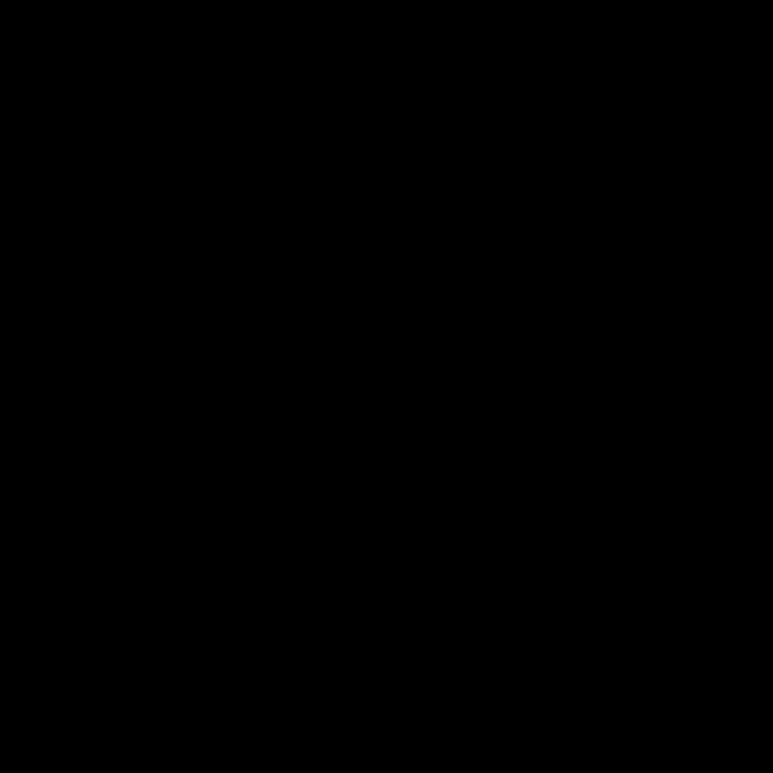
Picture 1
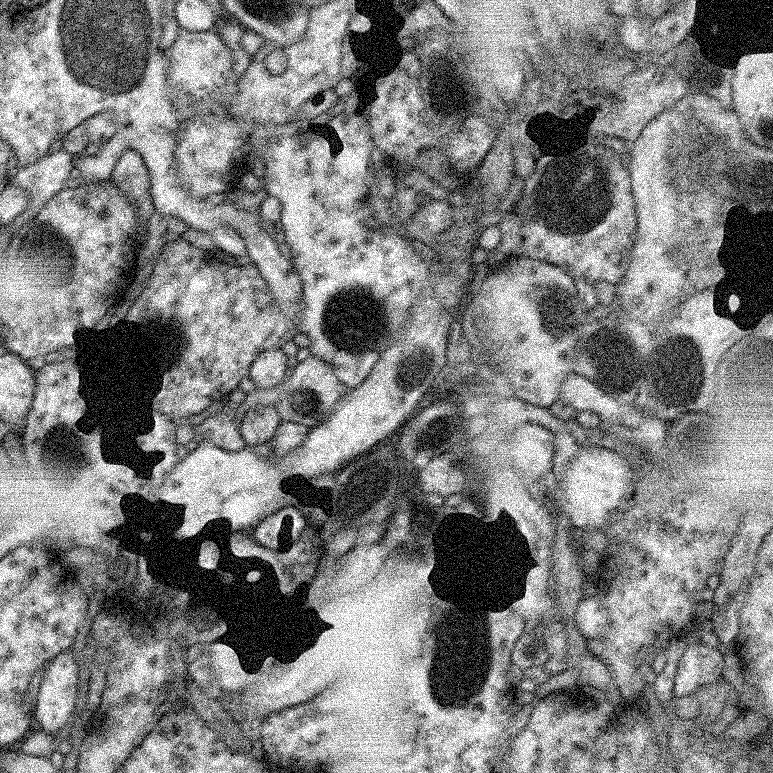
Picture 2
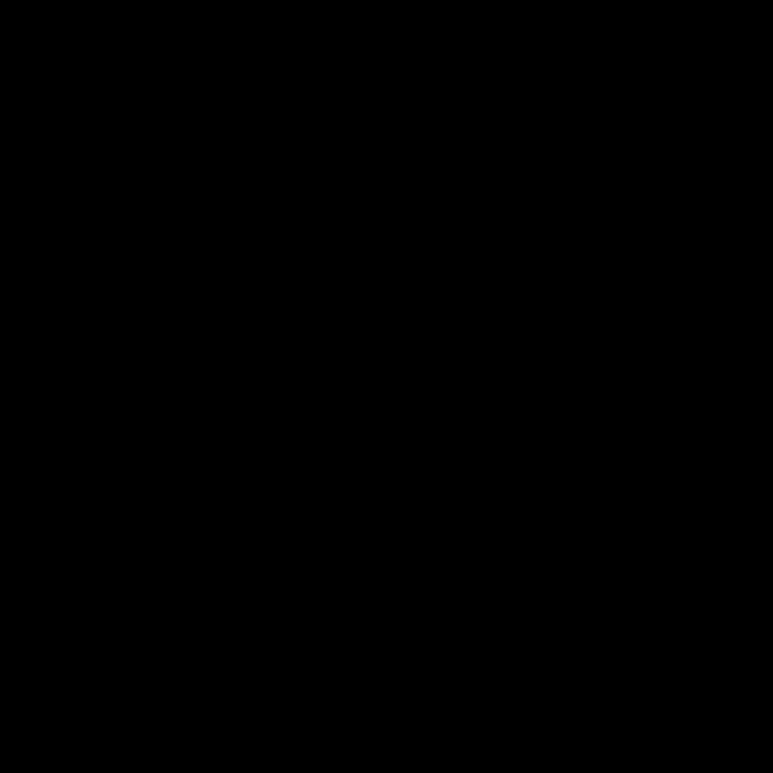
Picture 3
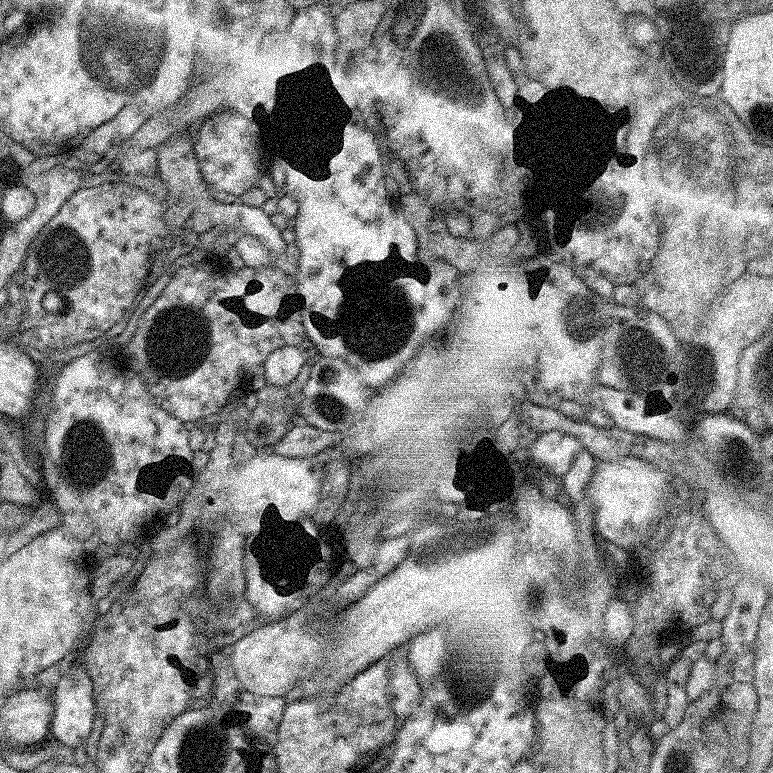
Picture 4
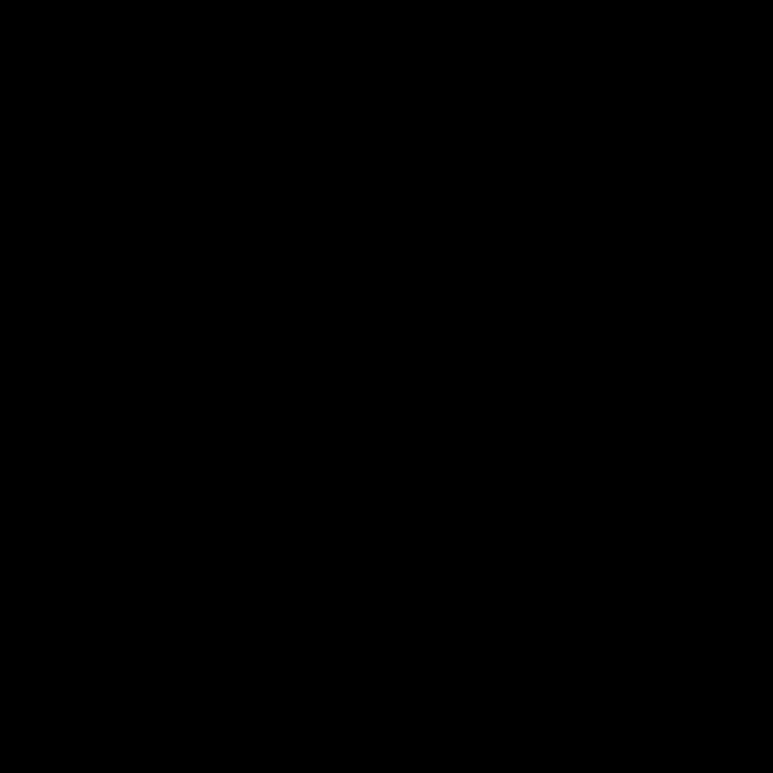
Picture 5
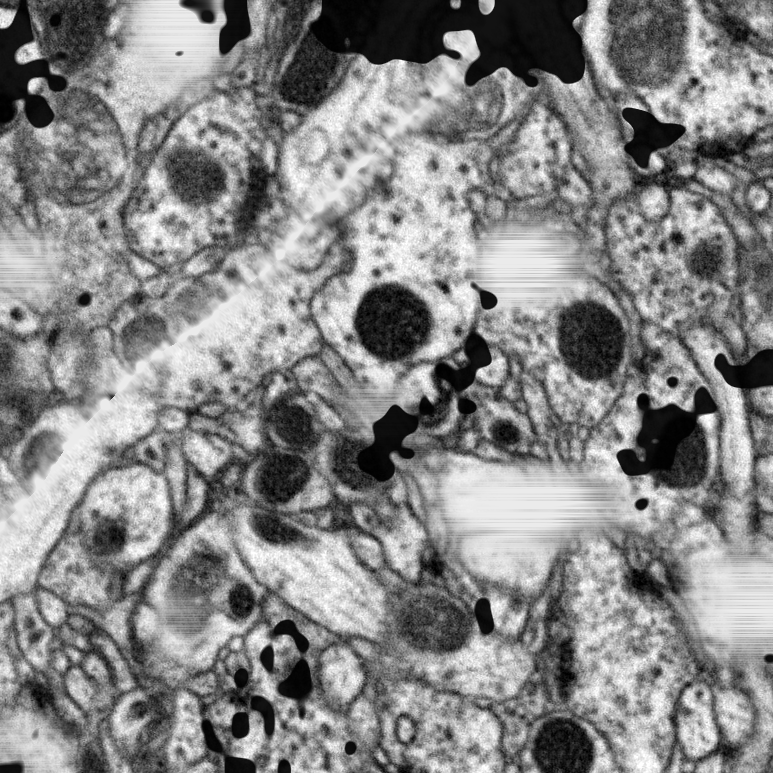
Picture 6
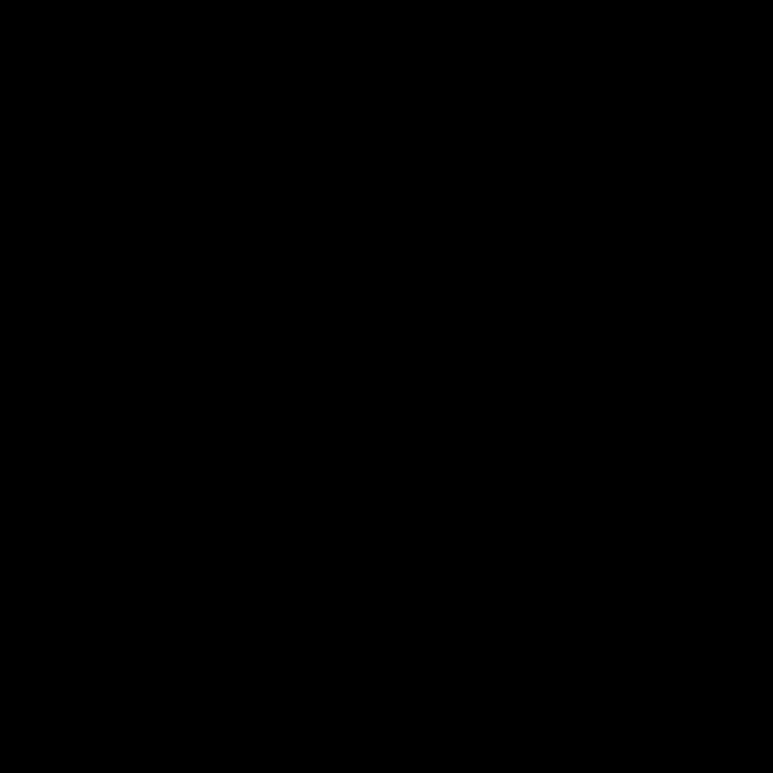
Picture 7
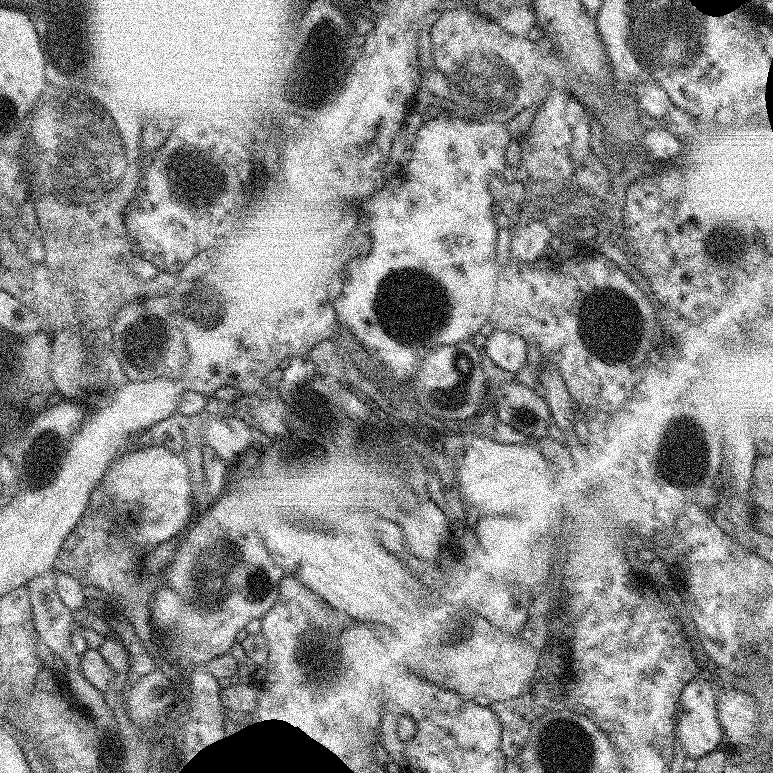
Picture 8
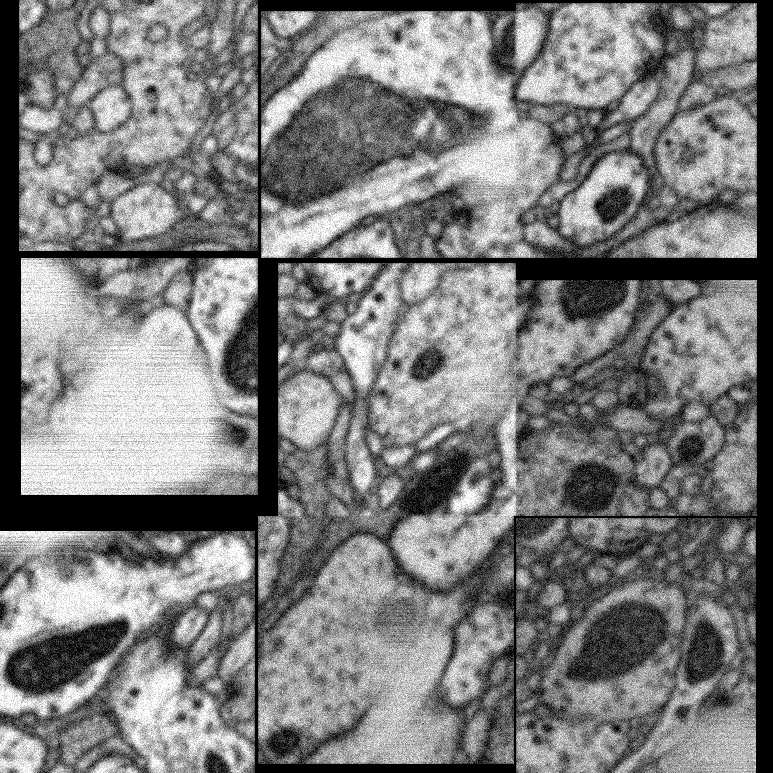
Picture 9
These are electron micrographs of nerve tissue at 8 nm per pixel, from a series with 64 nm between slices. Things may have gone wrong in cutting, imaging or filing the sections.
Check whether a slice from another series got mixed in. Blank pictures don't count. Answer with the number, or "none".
9

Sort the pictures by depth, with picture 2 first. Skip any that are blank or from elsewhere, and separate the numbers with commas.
2, 4, 8, 6

